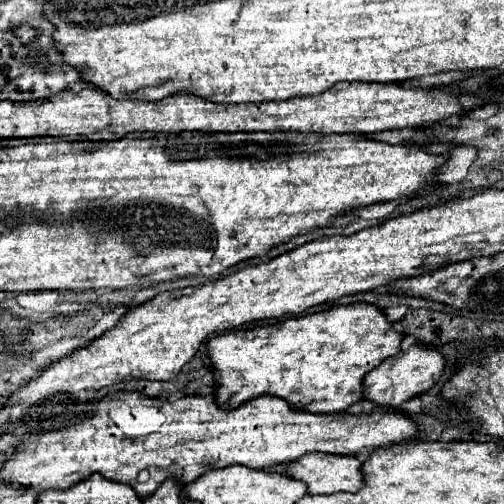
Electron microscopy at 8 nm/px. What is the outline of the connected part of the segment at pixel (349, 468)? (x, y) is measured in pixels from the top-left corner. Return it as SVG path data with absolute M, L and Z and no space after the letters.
M308 453L288 467L288 475L308 485L308 493L360 491L364 485L362 463L356 457L332 453Z

